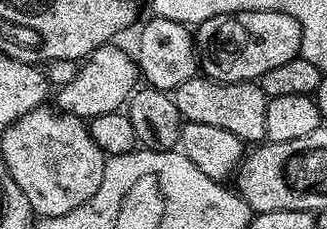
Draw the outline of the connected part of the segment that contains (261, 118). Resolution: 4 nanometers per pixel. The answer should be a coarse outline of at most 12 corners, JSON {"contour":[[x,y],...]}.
{"contour":[[197,75],[171,90],[185,122],[266,138],[270,98],[255,81]]}

